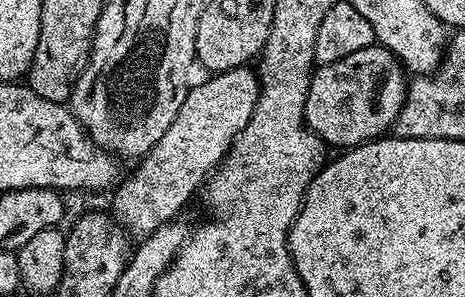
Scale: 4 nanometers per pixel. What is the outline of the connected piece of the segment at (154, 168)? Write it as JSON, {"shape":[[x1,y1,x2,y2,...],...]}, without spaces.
{"shape":[[247,65,211,74,206,77,210,79,204,80,203,83,195,82,187,90,184,105,180,105,180,113,176,113,176,121,172,121,172,125,168,125,164,137,160,137,160,141,156,141,154,148,147,155,141,156,134,176,131,179,123,178,113,192,115,195,112,214,118,220,123,231,131,236,138,235,137,237,156,233,156,229,160,229,160,225,177,220,181,216,178,214,181,213,182,206,197,191,199,194,200,188,213,175,218,164,222,162,222,158,230,152,230,148,233,147,238,135,244,129,244,125,248,125,248,121,252,117,252,109,256,109,260,79,255,68,254,71,252,68,253,66]]}

